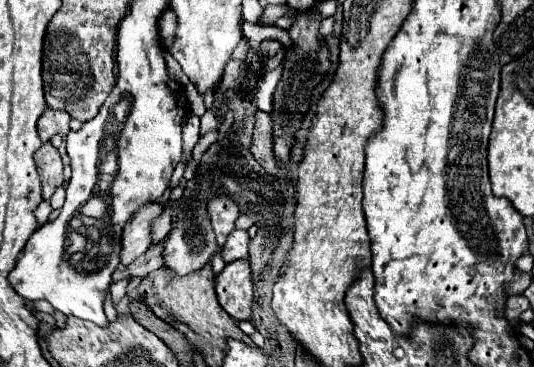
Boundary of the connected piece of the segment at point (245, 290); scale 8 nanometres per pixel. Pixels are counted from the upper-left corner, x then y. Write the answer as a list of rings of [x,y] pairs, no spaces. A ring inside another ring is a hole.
[[[247,260],[229,262],[215,276],[217,298],[221,308],[235,320],[249,320],[253,306],[253,280]]]

